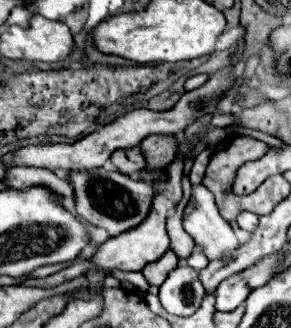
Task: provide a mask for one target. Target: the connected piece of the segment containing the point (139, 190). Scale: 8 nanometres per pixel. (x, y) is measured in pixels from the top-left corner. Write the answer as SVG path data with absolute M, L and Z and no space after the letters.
M102 167L92 171L68 171L68 183L74 187L74 209L90 225L106 227L110 235L118 235L126 229L136 227L148 213L154 197L150 181L124 175L120 171L106 171Z

